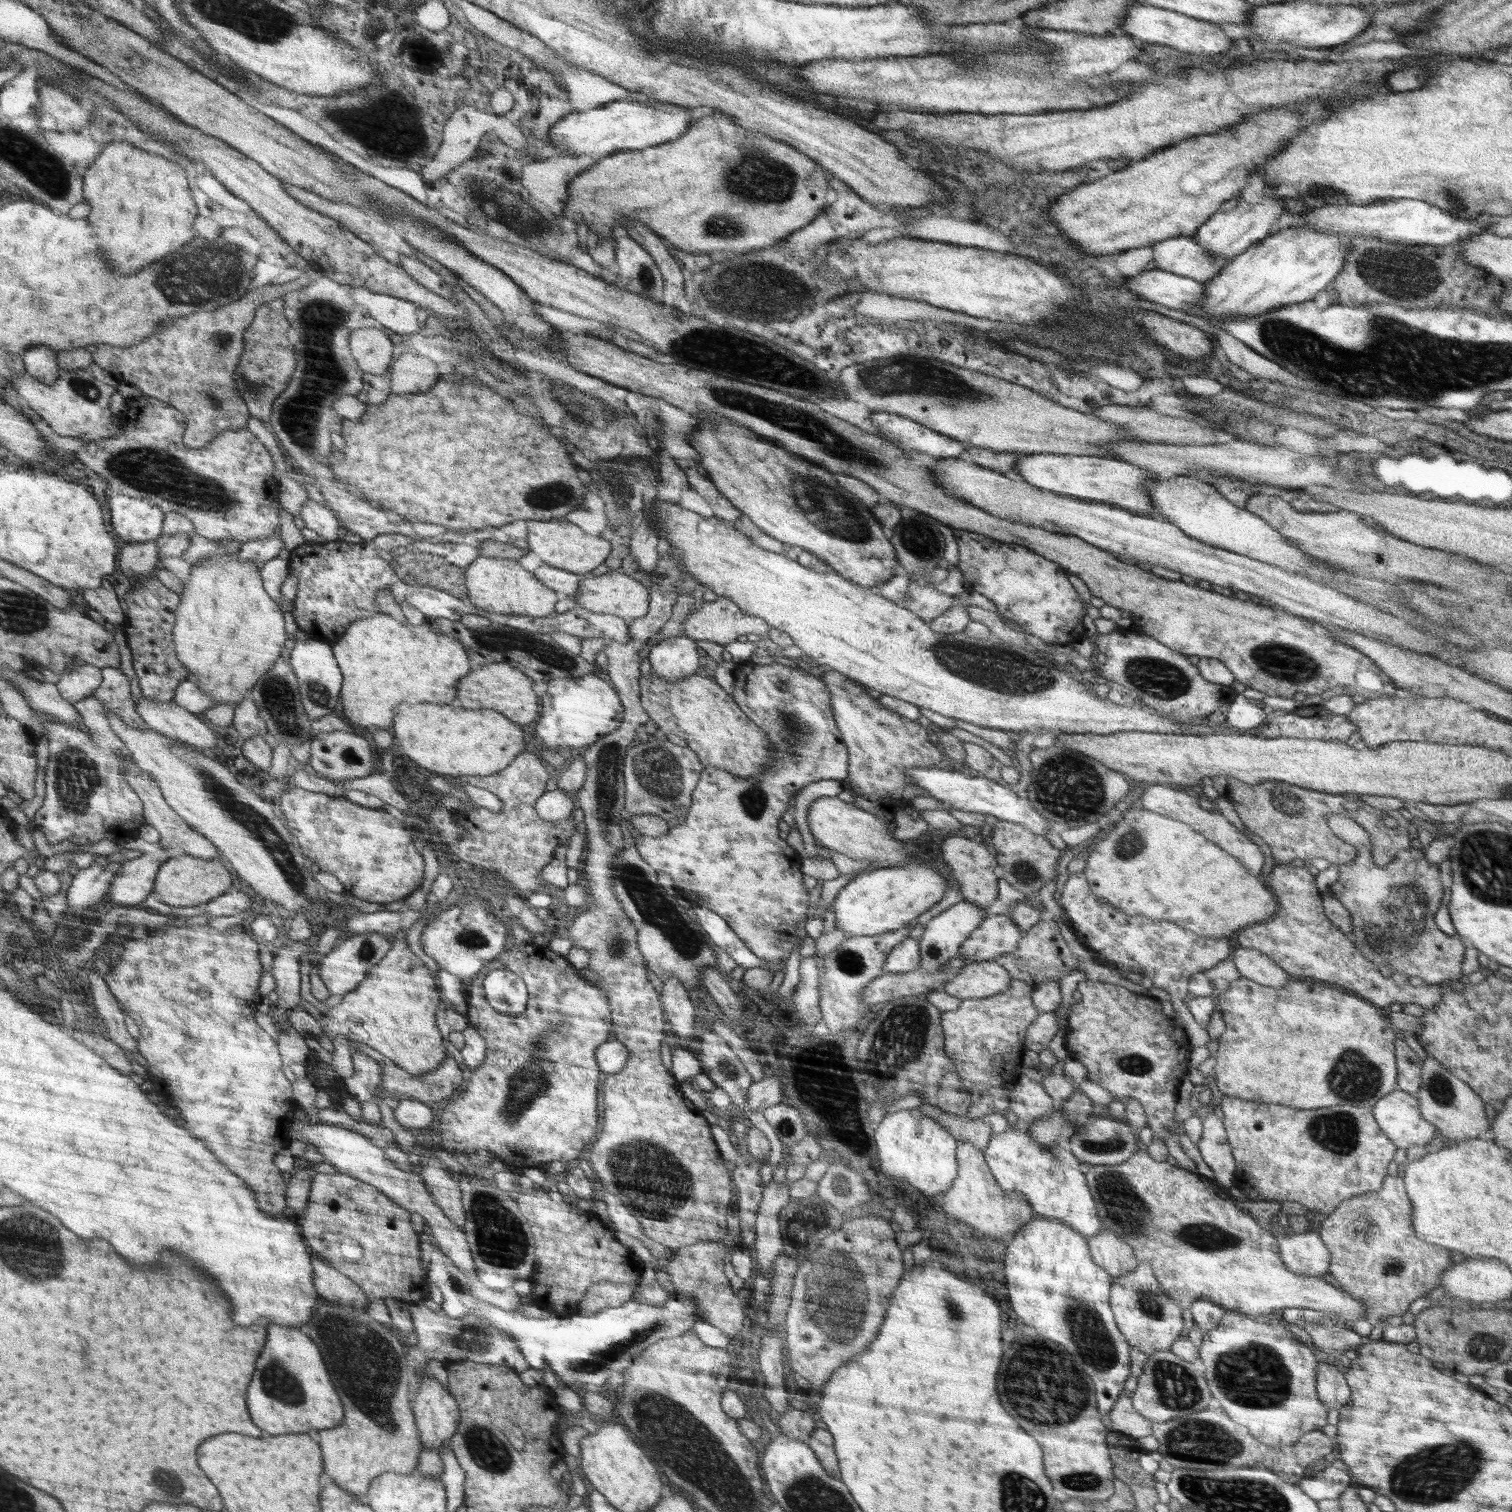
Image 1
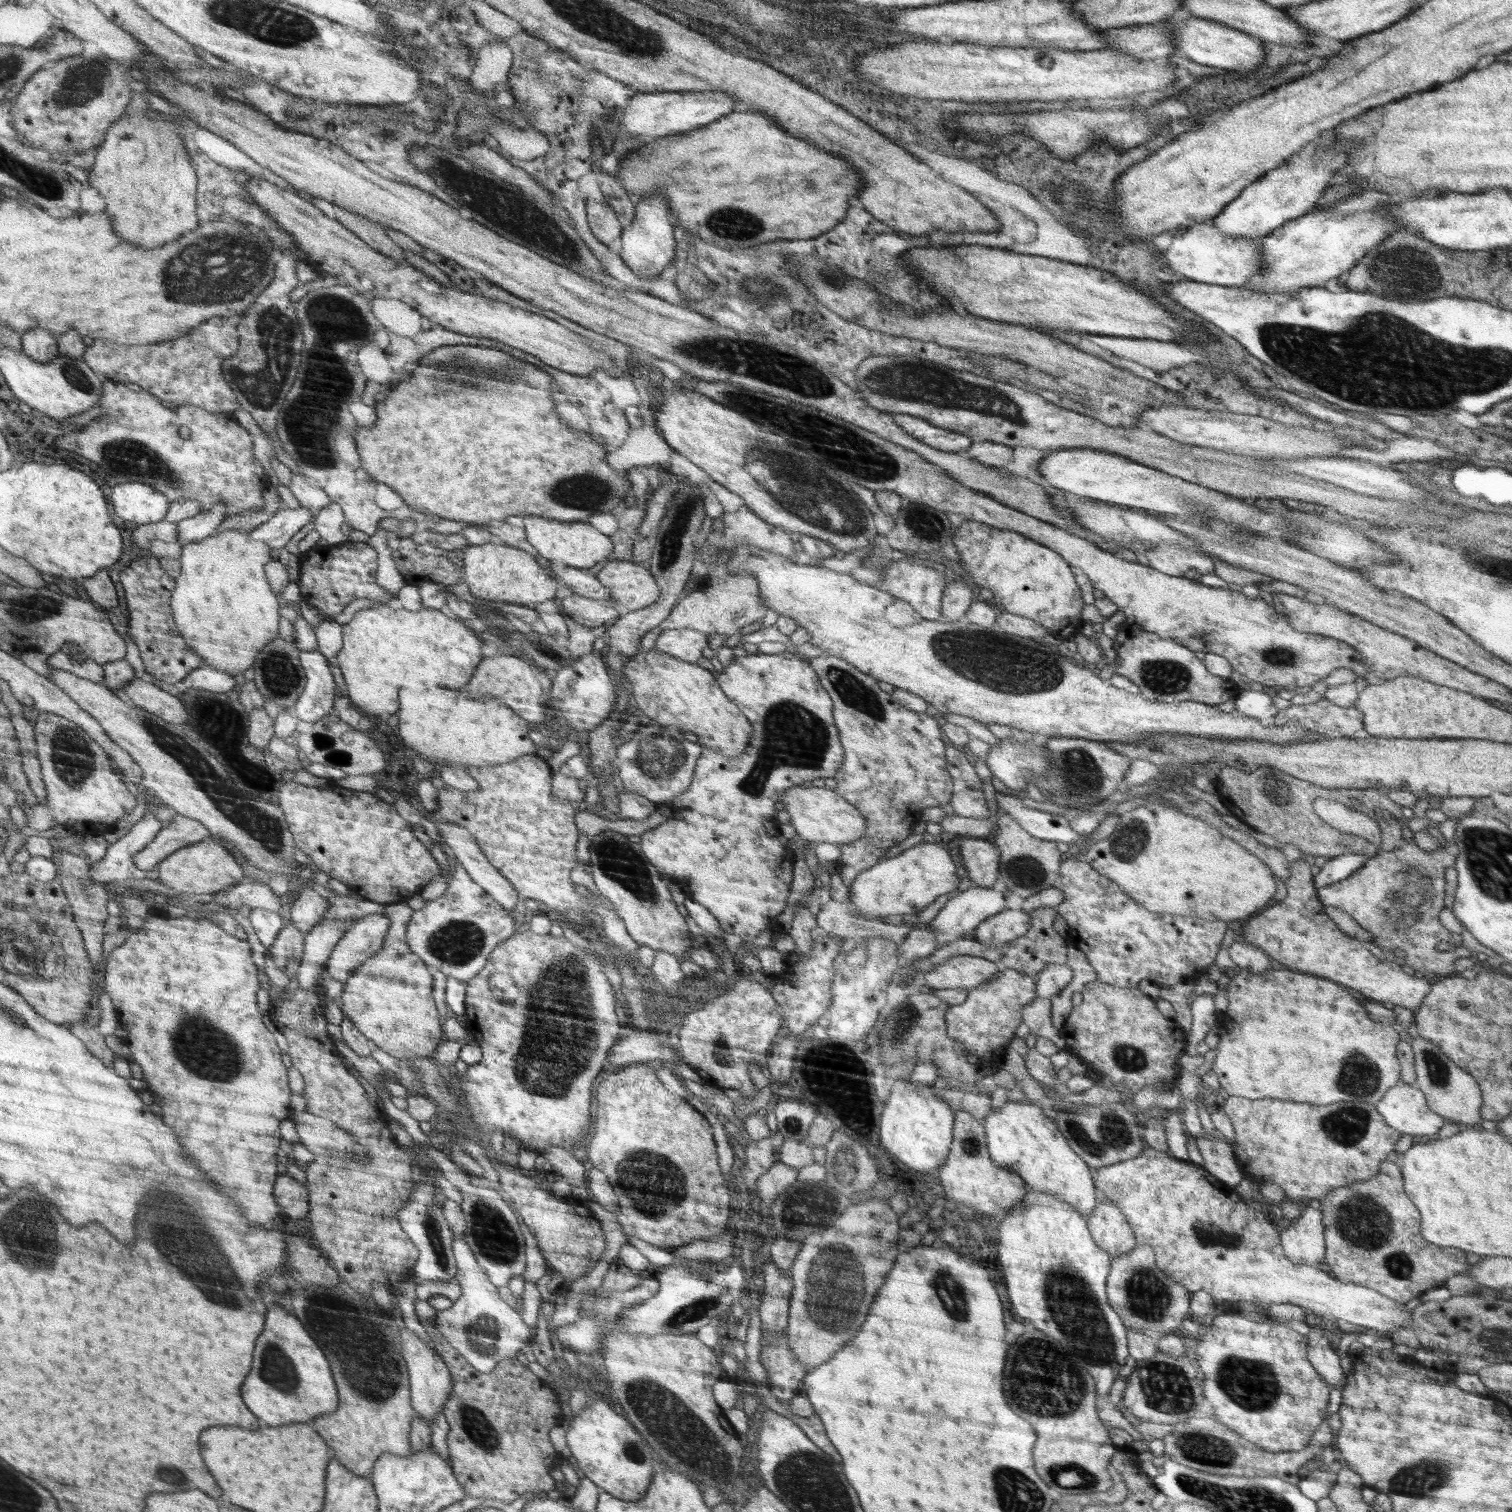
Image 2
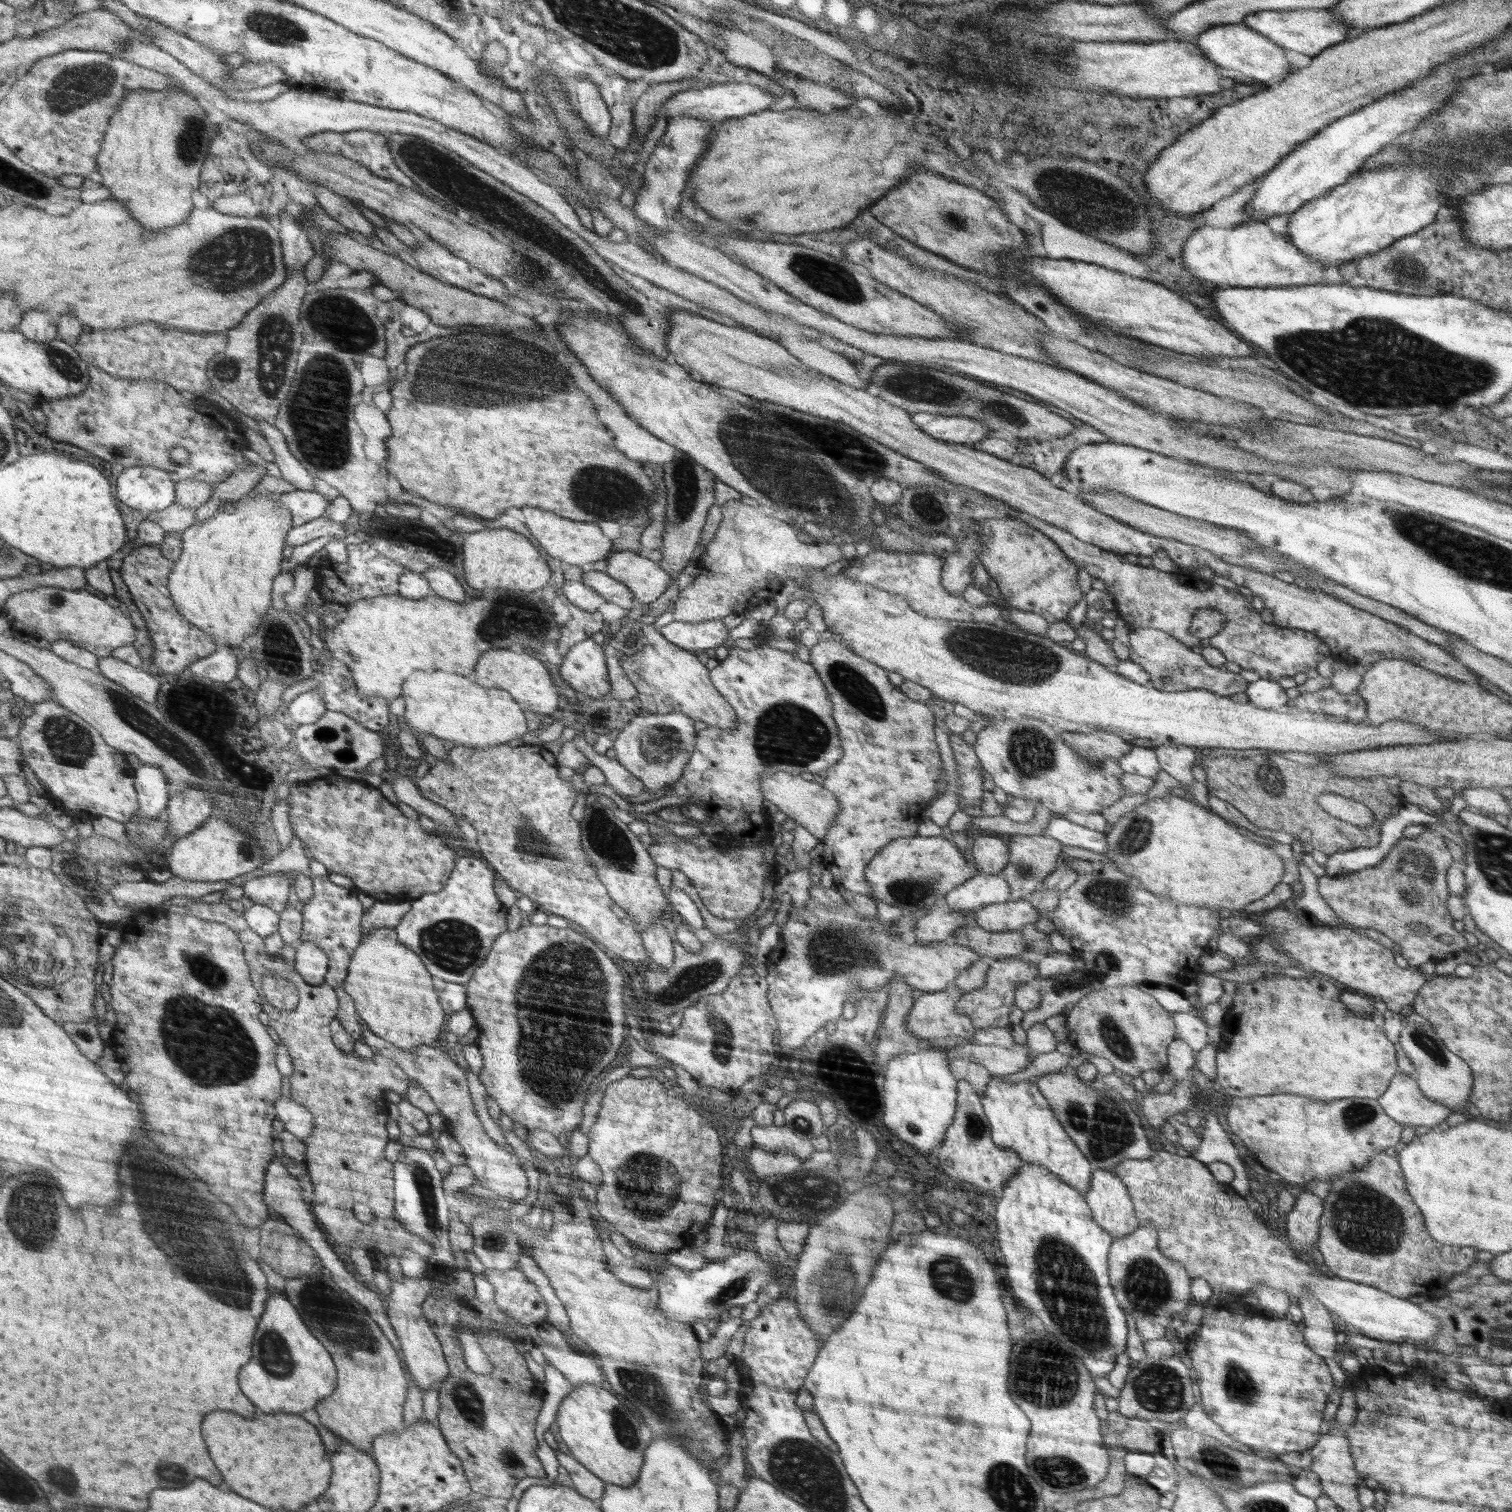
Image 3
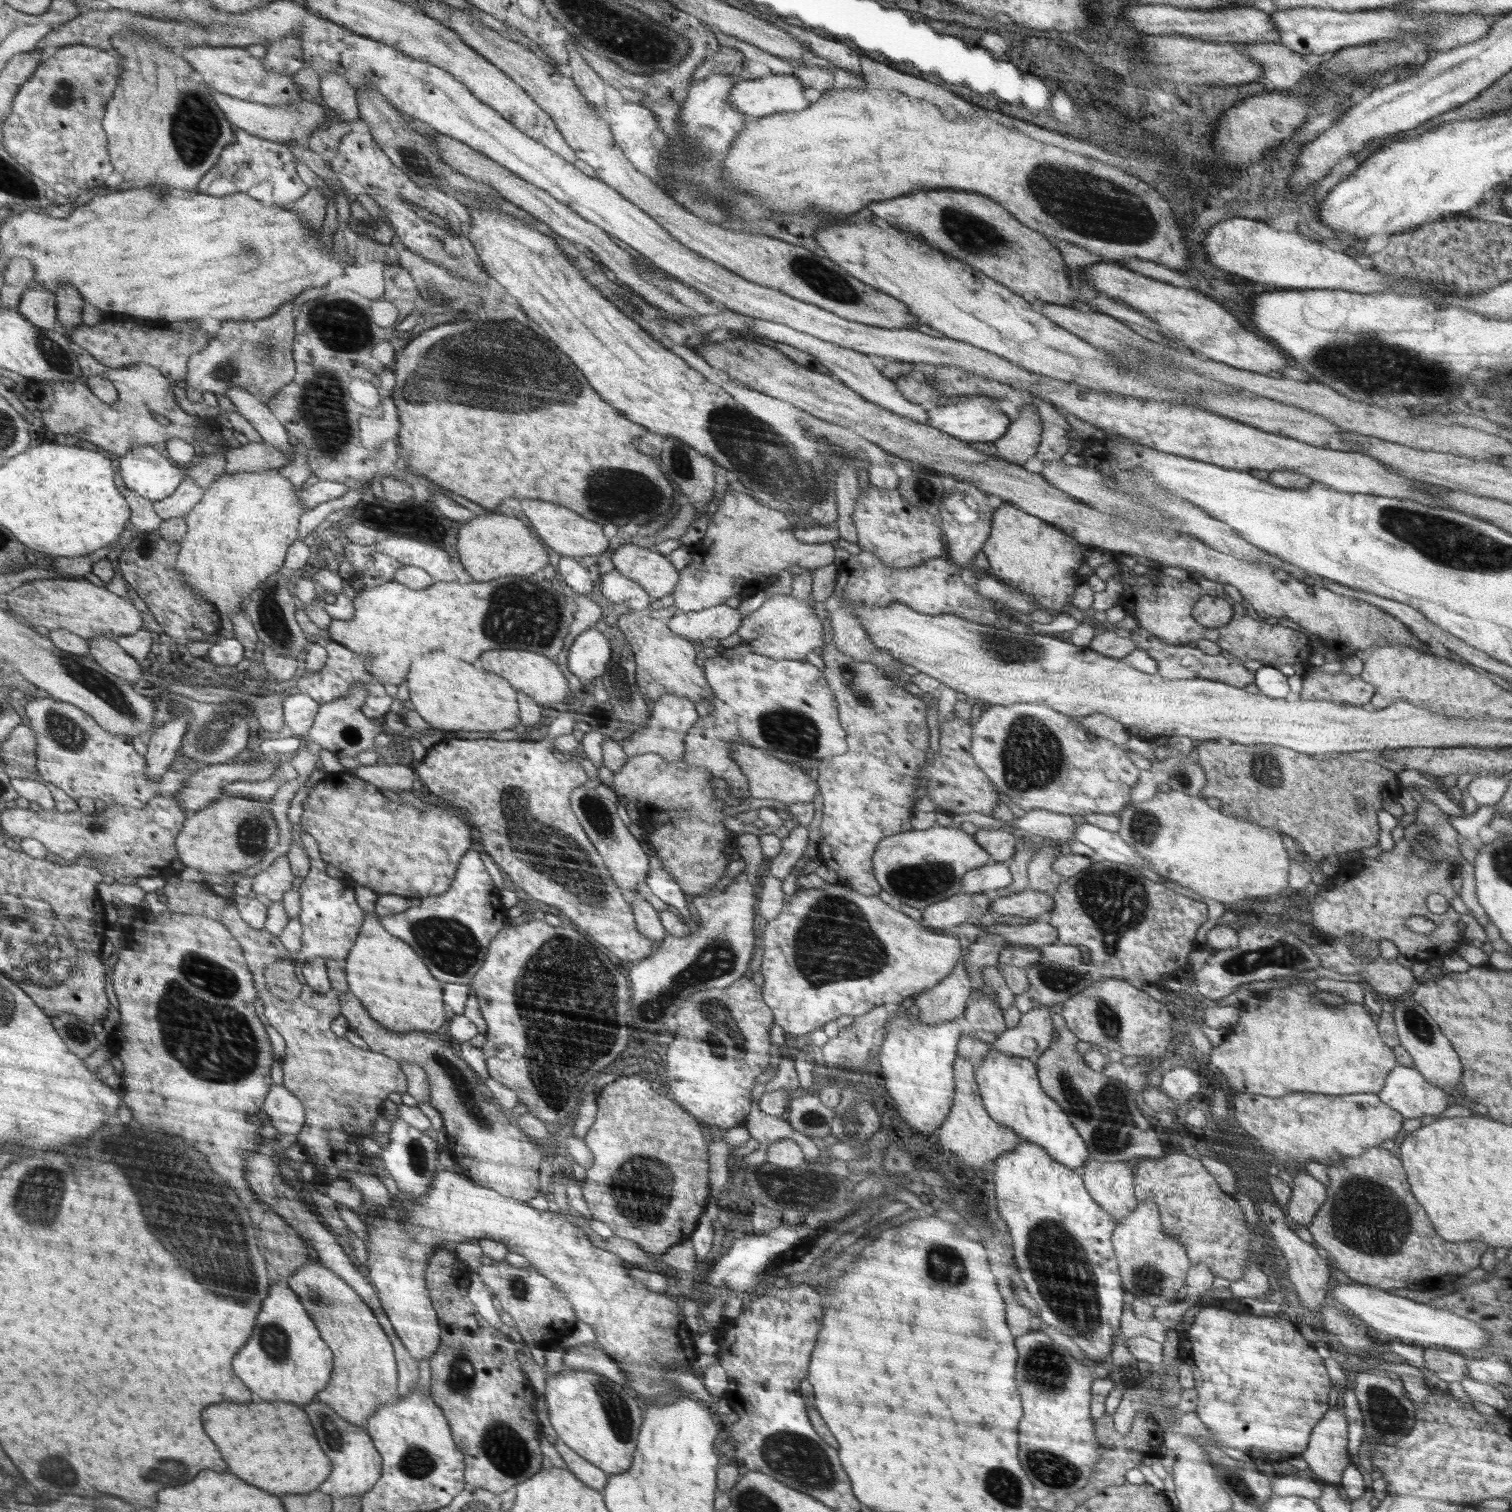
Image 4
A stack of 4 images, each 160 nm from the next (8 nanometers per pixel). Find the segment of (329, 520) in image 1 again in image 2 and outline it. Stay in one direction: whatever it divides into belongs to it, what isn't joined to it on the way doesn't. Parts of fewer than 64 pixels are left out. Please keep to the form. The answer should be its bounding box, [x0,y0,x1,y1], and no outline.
[288,472,331,520]

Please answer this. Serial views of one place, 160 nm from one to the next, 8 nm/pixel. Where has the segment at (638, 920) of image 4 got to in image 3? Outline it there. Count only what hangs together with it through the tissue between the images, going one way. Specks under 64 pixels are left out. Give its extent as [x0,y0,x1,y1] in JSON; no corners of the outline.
[640,921,674,969]

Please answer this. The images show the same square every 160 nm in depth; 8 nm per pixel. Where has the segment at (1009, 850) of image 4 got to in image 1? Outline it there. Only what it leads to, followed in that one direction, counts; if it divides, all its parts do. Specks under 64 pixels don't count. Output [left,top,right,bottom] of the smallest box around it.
[940,834,999,908]

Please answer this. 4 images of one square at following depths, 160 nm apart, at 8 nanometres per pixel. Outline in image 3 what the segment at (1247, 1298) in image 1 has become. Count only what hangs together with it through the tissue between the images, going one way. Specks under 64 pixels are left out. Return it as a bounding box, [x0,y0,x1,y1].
[1112,1150,1441,1343]

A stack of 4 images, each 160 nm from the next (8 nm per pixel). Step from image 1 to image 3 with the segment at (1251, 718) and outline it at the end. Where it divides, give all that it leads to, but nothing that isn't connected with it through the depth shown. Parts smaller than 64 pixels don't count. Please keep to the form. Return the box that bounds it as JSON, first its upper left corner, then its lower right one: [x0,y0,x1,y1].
[1245,678,1289,711]

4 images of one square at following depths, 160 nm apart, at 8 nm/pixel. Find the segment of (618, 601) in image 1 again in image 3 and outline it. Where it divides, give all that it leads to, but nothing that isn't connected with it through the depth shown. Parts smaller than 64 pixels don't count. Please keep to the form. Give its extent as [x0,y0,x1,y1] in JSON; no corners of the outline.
[605,550,671,604]

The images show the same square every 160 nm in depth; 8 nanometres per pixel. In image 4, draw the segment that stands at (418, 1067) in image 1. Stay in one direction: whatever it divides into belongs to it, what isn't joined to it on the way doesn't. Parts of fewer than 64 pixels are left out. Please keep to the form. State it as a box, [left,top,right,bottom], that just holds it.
[345,884,446,1035]

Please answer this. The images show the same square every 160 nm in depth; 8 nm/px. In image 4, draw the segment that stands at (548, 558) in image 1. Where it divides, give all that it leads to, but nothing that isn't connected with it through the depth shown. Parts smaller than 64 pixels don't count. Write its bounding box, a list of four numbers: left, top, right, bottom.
[519,498,608,556]

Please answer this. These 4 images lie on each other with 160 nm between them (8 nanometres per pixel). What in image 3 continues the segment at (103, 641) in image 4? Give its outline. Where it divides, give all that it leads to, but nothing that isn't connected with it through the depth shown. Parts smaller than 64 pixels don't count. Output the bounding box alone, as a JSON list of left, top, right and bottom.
[98,655,160,704]

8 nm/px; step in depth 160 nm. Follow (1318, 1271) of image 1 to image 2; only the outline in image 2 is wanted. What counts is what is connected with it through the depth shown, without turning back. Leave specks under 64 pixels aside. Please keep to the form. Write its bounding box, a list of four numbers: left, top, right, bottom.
[1281,1206,1325,1266]

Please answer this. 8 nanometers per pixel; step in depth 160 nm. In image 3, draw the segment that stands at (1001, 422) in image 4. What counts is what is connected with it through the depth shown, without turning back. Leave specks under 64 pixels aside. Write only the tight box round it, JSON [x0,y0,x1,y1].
[912,412,993,446]

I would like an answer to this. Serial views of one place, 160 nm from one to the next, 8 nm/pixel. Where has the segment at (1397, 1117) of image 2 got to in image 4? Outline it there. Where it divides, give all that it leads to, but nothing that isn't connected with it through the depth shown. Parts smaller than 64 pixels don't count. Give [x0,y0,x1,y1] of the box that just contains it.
[1377,1066,1450,1119]

